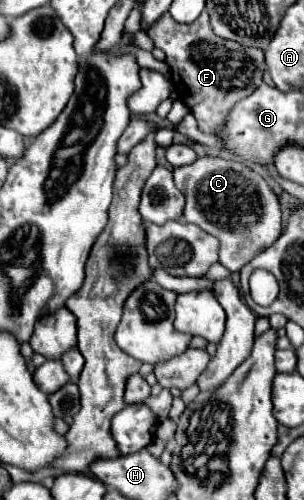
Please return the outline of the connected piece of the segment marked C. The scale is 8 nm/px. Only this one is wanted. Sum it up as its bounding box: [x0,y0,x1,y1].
[172,157,282,271]

